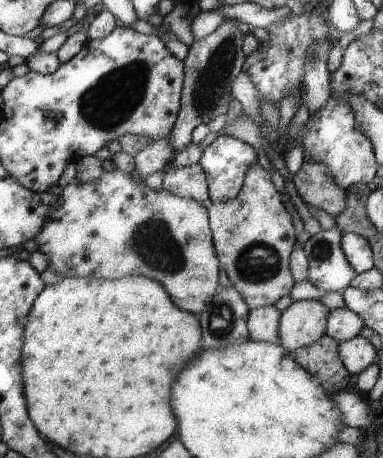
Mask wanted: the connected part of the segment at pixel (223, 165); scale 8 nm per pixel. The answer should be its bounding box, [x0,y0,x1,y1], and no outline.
[199,134,258,202]

